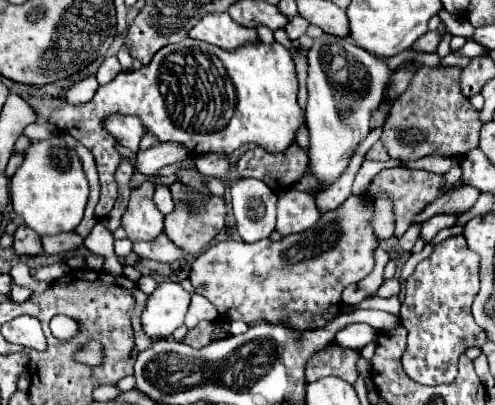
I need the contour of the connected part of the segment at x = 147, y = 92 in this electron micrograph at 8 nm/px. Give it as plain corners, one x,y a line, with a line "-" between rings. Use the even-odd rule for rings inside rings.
183,39
179,43
167,45
159,49
159,53
151,59
147,65
147,73
143,73
143,67
139,71
121,71
111,83
101,85
95,93
95,97
85,105
63,105
61,109
53,111
49,121
57,123
57,127
69,135
73,135
79,143
83,143
95,157
99,183
101,183
101,197
95,207
97,219
103,219
117,199
117,183
115,183
115,169
121,163
121,157
117,157
115,139
103,129
103,119
109,113
127,113
127,115
139,115
145,129
151,129
159,139
181,143
193,157
197,155
221,155
221,153
233,153
237,147
245,143
255,143
263,147
267,153
279,153
289,147
289,143
295,139
295,133
303,121
301,107
297,103
297,73
295,63
291,59
291,53
281,43
245,43
233,51
215,47
205,41
193,41

